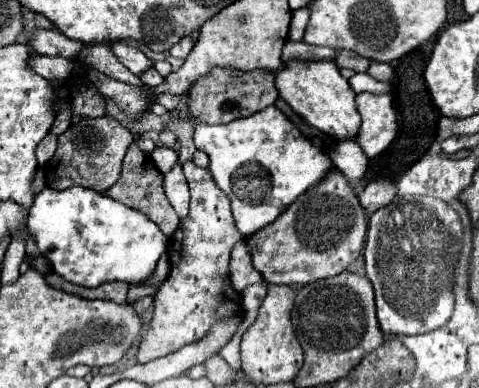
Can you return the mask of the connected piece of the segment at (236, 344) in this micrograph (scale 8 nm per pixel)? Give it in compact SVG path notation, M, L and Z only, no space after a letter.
M238 332L238 334L220 350L220 356L222 356L234 370L240 368L240 336L242 336L242 332Z

